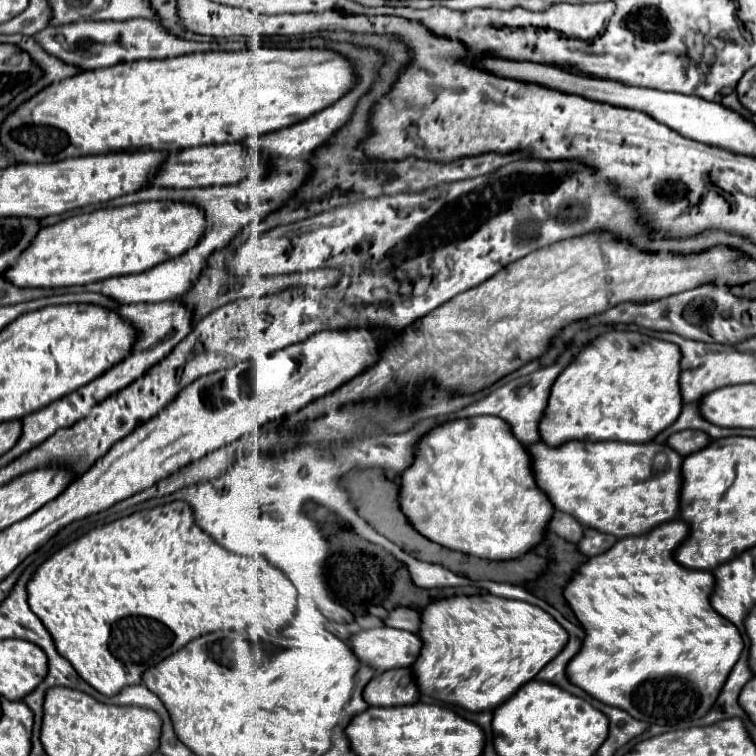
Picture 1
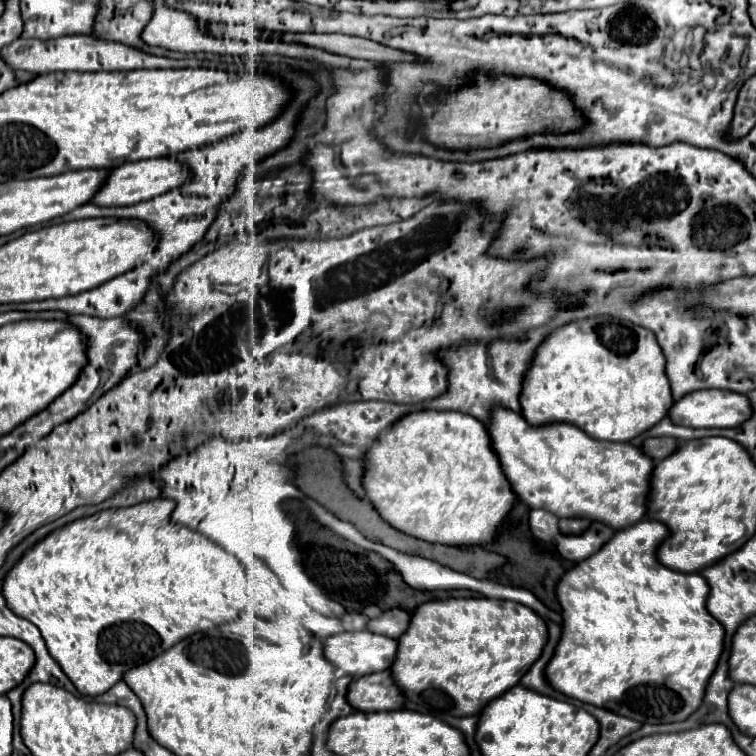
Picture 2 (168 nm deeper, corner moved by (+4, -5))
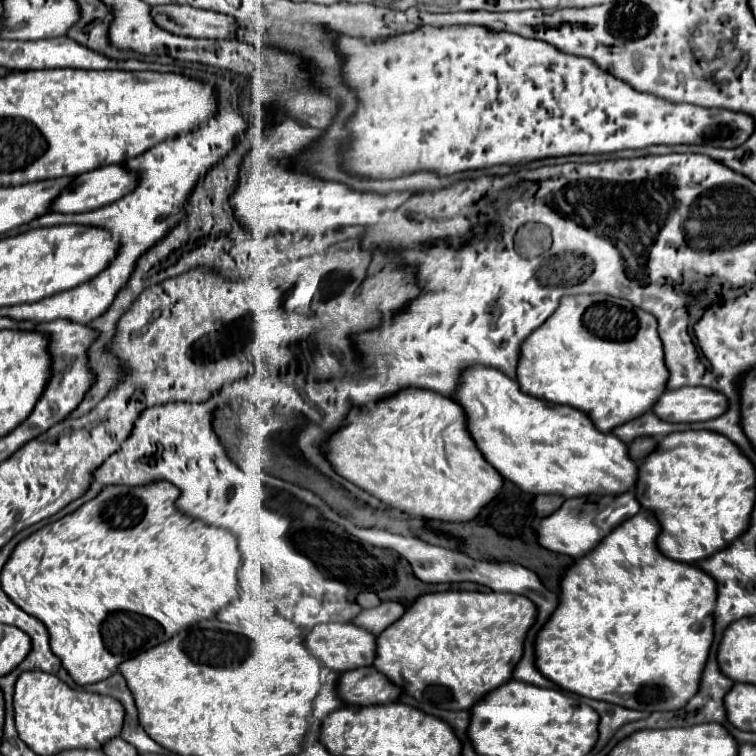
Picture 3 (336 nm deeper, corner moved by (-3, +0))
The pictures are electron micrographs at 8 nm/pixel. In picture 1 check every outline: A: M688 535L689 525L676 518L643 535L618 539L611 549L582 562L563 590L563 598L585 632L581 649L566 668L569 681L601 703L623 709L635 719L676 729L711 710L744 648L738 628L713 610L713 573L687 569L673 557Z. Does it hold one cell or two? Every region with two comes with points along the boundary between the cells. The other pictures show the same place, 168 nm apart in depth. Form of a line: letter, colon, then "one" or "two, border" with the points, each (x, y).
A: one

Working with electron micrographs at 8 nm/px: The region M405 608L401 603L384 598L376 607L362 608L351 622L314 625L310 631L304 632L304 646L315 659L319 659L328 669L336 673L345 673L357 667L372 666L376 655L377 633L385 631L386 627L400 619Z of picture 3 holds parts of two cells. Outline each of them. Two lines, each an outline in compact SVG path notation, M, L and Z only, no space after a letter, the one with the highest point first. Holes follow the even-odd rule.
M384 598L376 607L362 608L356 614L356 617L352 618L351 623L355 623L358 627L362 627L365 631L369 631L376 636L377 633L385 631L386 627L400 619L405 608L401 603Z
M329 622L314 625L304 632L304 646L310 654L322 661L328 669L336 673L345 673L357 667L372 666L376 655L376 636L355 623Z

